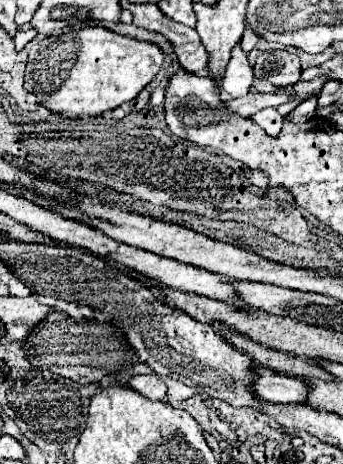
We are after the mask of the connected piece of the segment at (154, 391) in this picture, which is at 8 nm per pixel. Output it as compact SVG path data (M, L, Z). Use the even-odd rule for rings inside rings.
M150 374L150 376L132 376L126 382L128 388L136 390L138 394L150 398L150 400L164 400L166 398L166 384L162 382L162 378L158 374Z

